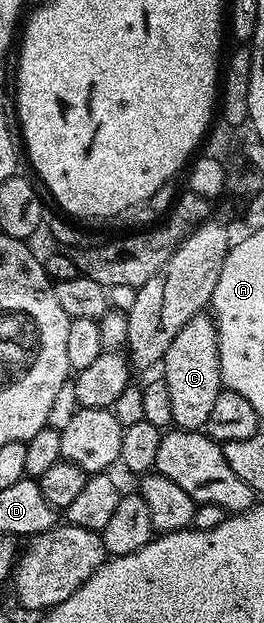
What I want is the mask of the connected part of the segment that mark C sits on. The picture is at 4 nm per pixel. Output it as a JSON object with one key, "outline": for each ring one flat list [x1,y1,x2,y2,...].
{"outline":[[212,315,191,318,191,322,175,334,175,342,167,346,164,368,163,378,167,382,167,391,171,393,173,424,179,428,204,429,207,418,211,418,211,409,215,407,215,398,219,398,223,390,219,338]]}

